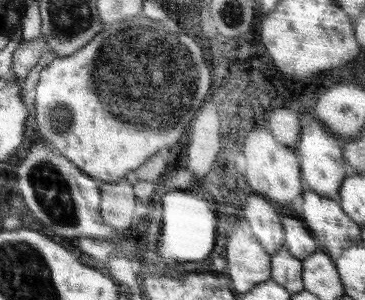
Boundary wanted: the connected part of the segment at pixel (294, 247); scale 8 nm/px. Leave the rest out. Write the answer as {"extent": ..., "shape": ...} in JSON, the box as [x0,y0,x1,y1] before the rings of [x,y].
{"extent":[281,218,320,260],"shape":[[[282,218],[281,224],[284,232],[284,247],[299,260],[307,258],[320,249],[318,242],[307,230],[300,218]]]}

